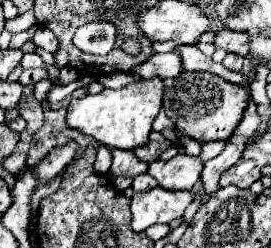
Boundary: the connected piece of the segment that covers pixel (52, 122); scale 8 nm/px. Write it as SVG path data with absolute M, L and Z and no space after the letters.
M47 99L42 102L44 111L44 124L42 128L32 136L30 152L26 158L28 166L36 166L50 150L52 146L64 146L68 142L78 142L78 146L84 150L86 146L96 146L92 138L82 136L82 132L76 132L66 126L66 112L52 112Z

